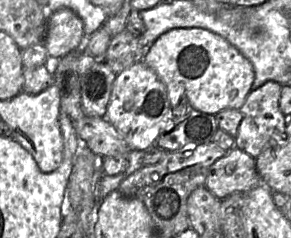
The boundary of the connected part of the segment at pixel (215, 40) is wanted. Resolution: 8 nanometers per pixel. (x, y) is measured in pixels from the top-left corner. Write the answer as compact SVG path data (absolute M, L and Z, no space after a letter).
M202 28L173 29L165 32L148 47L143 63L162 80L173 107L183 102L194 111L210 115L229 109L239 110L253 89L255 79L253 66L247 58L223 37Z

